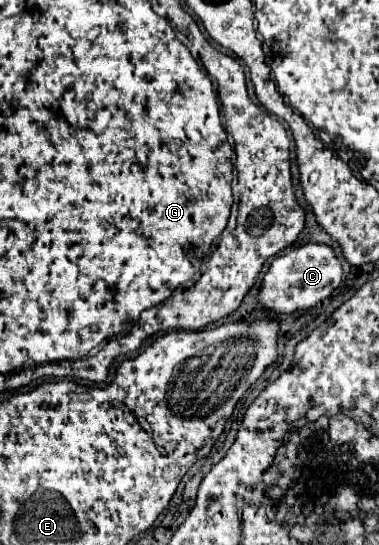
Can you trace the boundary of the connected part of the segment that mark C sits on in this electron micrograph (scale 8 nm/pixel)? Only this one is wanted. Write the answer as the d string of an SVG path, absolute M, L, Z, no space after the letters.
M306 244L292 248L290 252L272 260L270 270L264 276L258 302L264 308L276 310L278 314L288 314L294 310L306 310L328 298L342 280L342 264L334 250L326 244Z

